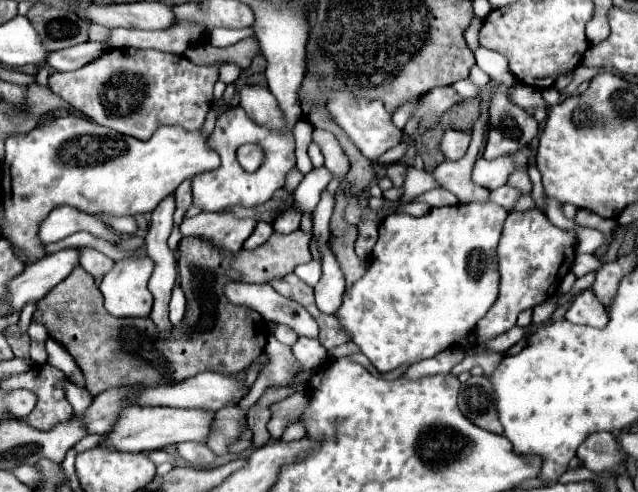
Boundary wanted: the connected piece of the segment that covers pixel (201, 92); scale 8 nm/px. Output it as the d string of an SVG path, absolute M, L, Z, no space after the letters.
M113 48L75 72L53 72L49 76L49 88L93 122L145 140L145 136L151 136L159 126L167 124L199 130L215 104L213 84L219 78L219 68L221 64L193 64L185 56L159 50Z

